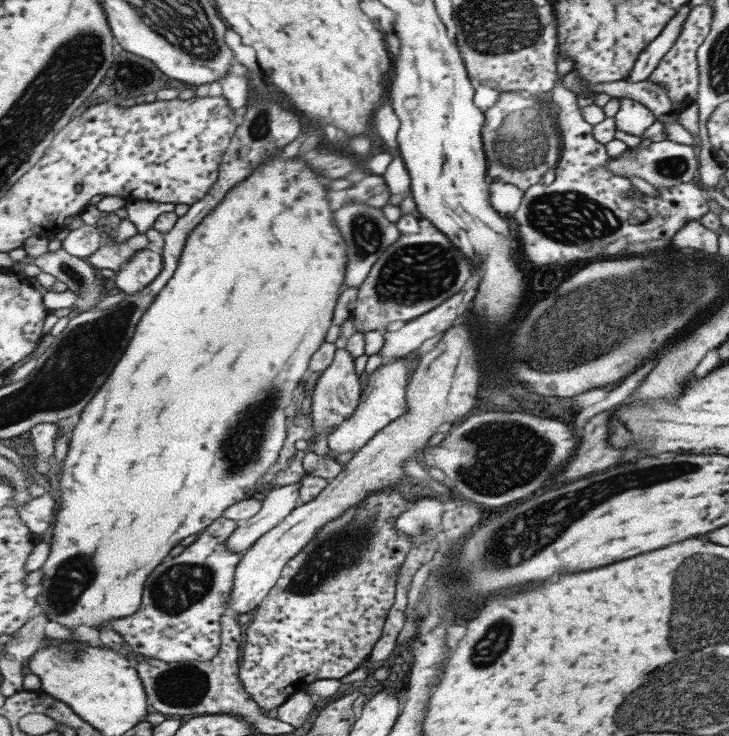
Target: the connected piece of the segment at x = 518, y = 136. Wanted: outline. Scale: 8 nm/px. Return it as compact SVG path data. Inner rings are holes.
M504 91L499 100L484 113L486 124L482 135L488 155L488 174L492 182L500 180L511 183L526 192L538 185L545 174L551 174L551 170L559 170L559 161L563 158L563 131L559 128L557 114L548 98L525 97L514 91Z

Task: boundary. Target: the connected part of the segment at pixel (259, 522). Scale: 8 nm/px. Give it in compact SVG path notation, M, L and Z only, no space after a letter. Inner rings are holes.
M310 475L283 487L272 488L263 500L262 509L251 520L239 521L239 528L226 543L228 549L245 553L270 530L279 526L297 506L297 498L309 481Z

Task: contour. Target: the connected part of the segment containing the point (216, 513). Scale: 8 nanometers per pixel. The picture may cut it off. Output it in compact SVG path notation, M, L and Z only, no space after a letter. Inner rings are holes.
M279 152L259 170L255 170L255 174L245 178L245 182L239 182L235 190L231 189L231 194L191 232L174 278L142 316L134 337L130 340L131 346L127 348L127 354L121 358L113 369L111 378L99 390L101 394L97 394L91 404L84 408L85 412L81 412L80 420L72 433L70 449L63 462L59 481L61 503L56 514L56 523L48 537L52 551L41 568L45 576L43 589L37 595L38 608L45 611L50 620L72 632L81 624L99 629L112 618L125 618L138 612L143 604L141 598L145 582L149 574L165 560L165 556L183 538L198 536L218 518L223 517L230 506L255 494L262 478L278 464L278 458L288 438L287 408L293 402L293 390L299 388L299 382L303 380L307 368L310 368L314 355L325 344L329 326L333 326L333 314L341 296L341 286L345 283L349 262L347 242L335 222L335 212L331 210L331 202L327 200L327 190L329 188L321 182L321 176L307 162L303 162L303 158L287 158L283 156L283 152Z

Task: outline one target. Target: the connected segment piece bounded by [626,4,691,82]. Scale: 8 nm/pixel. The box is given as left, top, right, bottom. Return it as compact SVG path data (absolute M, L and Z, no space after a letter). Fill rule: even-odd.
M690 4L681 6L677 14L663 27L663 30L641 50L627 75L627 82L641 82L649 76L659 59L676 41L690 8Z

